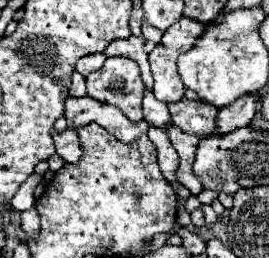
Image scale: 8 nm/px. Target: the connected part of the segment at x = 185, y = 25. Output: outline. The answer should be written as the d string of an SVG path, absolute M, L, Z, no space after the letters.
M183 16L163 34L161 42L151 50L149 64L151 64L151 74L155 78L153 94L159 102L171 104L183 98L185 86L177 72L177 58L189 48L193 48L203 30L205 28L199 22Z

